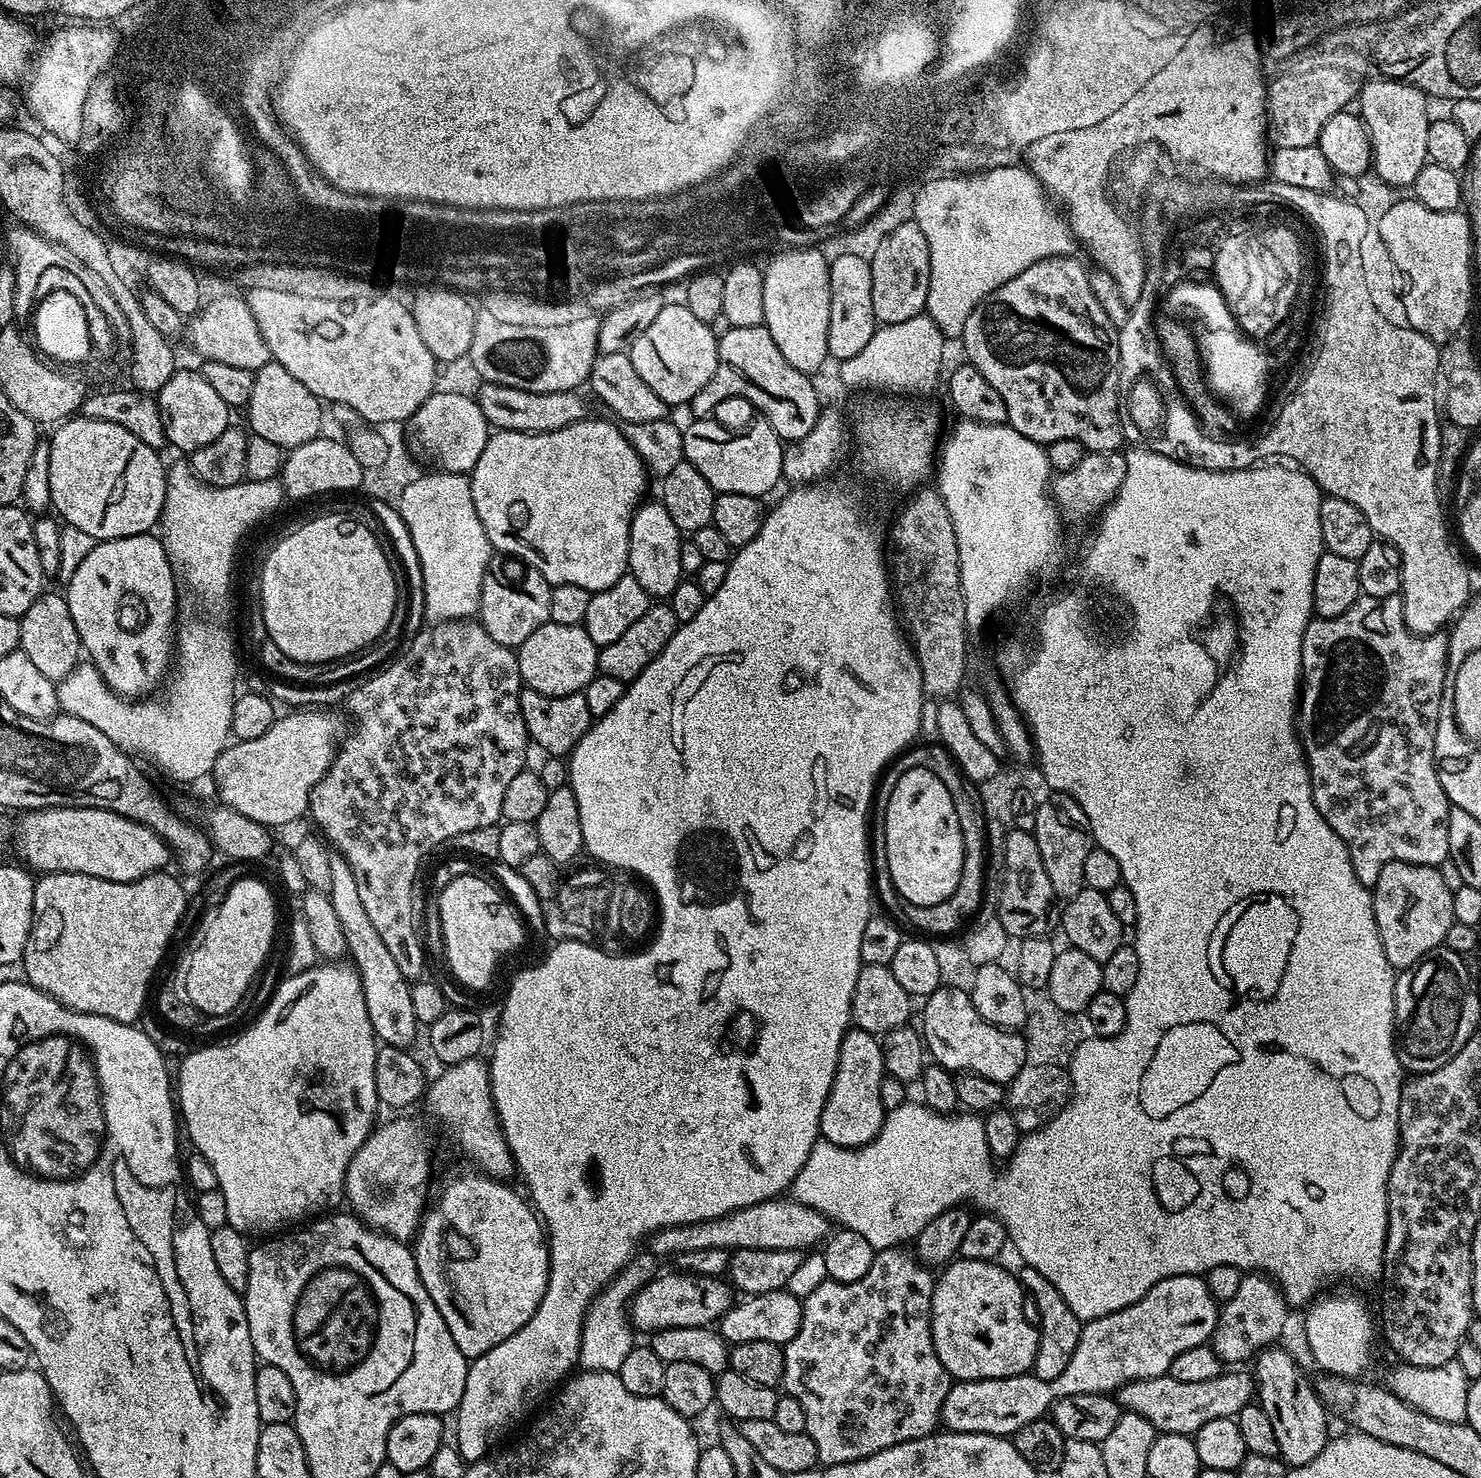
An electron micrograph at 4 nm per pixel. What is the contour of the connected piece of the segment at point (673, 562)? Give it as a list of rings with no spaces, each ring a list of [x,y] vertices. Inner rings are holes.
[[[641,503],[630,524],[630,550],[628,572],[646,590],[649,598],[671,598],[684,576],[682,570],[682,534],[674,526],[674,518],[665,510],[663,503]]]

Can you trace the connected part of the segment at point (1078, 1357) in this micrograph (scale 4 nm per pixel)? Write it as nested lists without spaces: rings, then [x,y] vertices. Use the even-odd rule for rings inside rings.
[[[1203,1276],[1166,1278],[1158,1282],[1158,1286],[1150,1286],[1150,1290],[1146,1290],[1146,1294],[1138,1298],[1138,1302],[1122,1310],[1114,1310],[1114,1314],[1106,1314],[1097,1320],[1087,1321],[1081,1327],[1078,1344],[1074,1346],[1074,1354],[1070,1354],[1066,1370],[1062,1370],[1058,1378],[1040,1380],[1034,1374],[1025,1374],[1010,1378],[955,1381],[950,1394],[946,1394],[946,1402],[942,1402],[940,1424],[949,1432],[1011,1437],[1020,1427],[1041,1419],[1056,1401],[1067,1396],[1091,1392],[1112,1394],[1131,1380],[1168,1375],[1170,1362],[1174,1362],[1178,1354],[1182,1354],[1185,1350],[1194,1350],[1194,1346],[1202,1346],[1211,1341],[1217,1315],[1218,1301],[1210,1294]]]

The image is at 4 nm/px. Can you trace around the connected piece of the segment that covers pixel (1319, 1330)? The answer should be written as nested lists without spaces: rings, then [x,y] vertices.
[[[1336,1292],[1318,1300],[1307,1305],[1308,1313],[1304,1316],[1304,1340],[1317,1366],[1333,1376],[1363,1377],[1363,1372],[1372,1364],[1373,1313],[1371,1316],[1367,1306],[1348,1292]]]

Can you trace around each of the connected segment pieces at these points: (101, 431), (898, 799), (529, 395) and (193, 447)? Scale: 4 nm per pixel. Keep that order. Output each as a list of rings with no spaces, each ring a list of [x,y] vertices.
[[[83,414],[69,418],[50,437],[50,494],[55,515],[64,524],[78,526],[90,538],[99,541],[130,538],[131,535],[151,533],[157,527],[164,510],[168,473],[160,461],[161,453],[146,446],[130,430],[114,426],[114,422],[98,422]]]
[[[914,768],[898,778],[885,806],[885,848],[886,862],[889,863],[887,879],[905,905],[934,906],[954,894],[966,872],[964,839],[962,826],[958,826],[958,810],[954,810],[954,798],[938,775],[926,768]]]
[[[501,384],[479,385],[478,399],[482,414],[493,429],[502,432],[553,432],[571,424],[577,424],[589,415],[579,391],[571,392],[523,392]]]
[[[177,370],[170,378],[170,382],[162,386],[158,393],[158,403],[164,429],[168,435],[168,444],[181,448],[185,454],[194,453],[202,446],[210,446],[210,442],[214,442],[214,438],[218,438],[218,434],[222,434],[230,426],[228,404],[210,386],[210,382],[206,382],[206,378],[199,370],[192,372]]]

